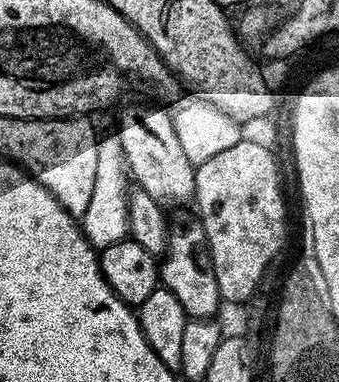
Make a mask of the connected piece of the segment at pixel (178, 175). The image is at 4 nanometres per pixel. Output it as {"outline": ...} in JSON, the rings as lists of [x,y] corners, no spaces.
{"outline":[[[136,104],[140,106],[128,106],[120,114],[120,147],[124,152],[127,173],[131,181],[137,187],[144,189],[158,202],[160,206],[169,208],[169,206],[184,206],[193,201],[196,196],[196,167],[182,152],[182,143],[178,140],[178,132],[174,132],[172,123],[173,115],[167,114],[167,109],[161,108],[156,104]]]}

